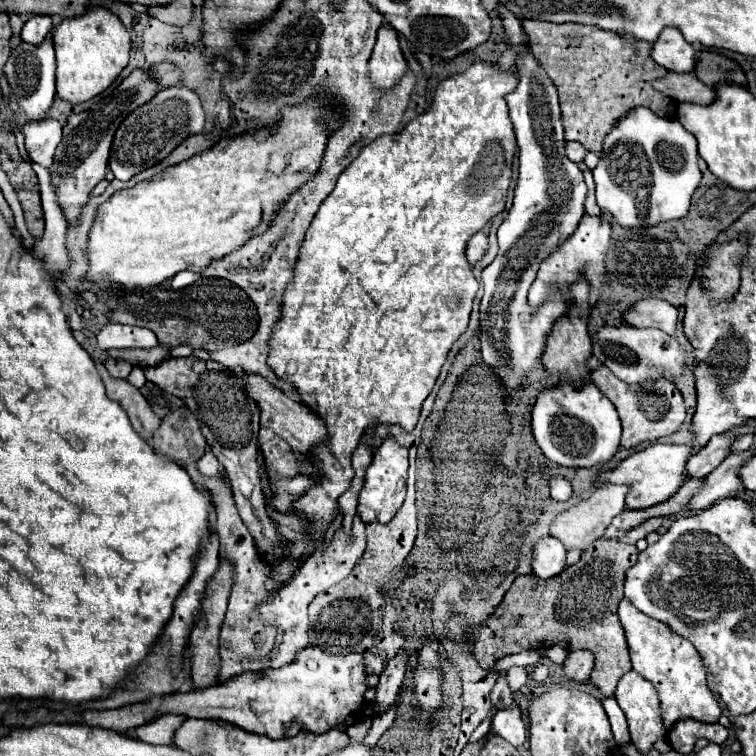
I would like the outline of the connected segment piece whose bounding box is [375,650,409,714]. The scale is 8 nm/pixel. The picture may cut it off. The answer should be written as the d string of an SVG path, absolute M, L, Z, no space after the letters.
M401 650L385 668L385 672L381 674L379 678L379 684L377 684L377 696L375 696L375 704L379 706L377 714L383 714L387 712L393 704L395 704L395 698L401 690L401 682L405 678L405 666L407 666L407 654Z

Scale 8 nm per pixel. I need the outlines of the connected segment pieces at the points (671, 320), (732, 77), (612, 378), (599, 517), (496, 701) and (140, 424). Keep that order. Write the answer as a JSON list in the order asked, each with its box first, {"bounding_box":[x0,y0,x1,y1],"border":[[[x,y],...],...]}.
[{"bounding_box":[623,298,677,334],"border":[[[647,298],[635,302],[627,312],[623,312],[627,324],[635,328],[659,328],[667,334],[675,334],[677,308],[659,298]]]},{"bounding_box":[693,50,747,86],"border":[[[709,50],[699,52],[693,72],[707,86],[715,86],[721,80],[725,80],[729,84],[747,86],[747,78],[745,78],[741,66],[717,52],[709,52]]]},{"bounding_box":[591,366,685,448],"border":[[[599,366],[591,370],[591,382],[615,404],[619,412],[623,424],[623,448],[633,448],[643,442],[651,444],[661,436],[671,436],[685,420],[683,396],[671,380],[645,380],[643,384],[627,384],[619,380],[607,366]]]},{"bounding_box":[551,486,627,550],"border":[[[603,486],[603,488],[595,488],[585,500],[581,500],[579,504],[567,508],[565,512],[561,512],[553,522],[551,522],[551,536],[561,540],[561,544],[567,550],[585,550],[589,544],[593,544],[595,540],[603,538],[605,528],[611,524],[611,520],[623,512],[625,508],[625,494],[627,494],[627,486]]]},{"bounding_box":[491,674,515,710],"border":[[[499,674],[497,684],[495,684],[493,692],[491,692],[491,702],[493,702],[493,706],[495,706],[497,710],[499,710],[499,708],[511,708],[511,706],[515,704],[513,694],[511,694],[511,690],[509,690],[509,686],[507,686],[505,674]]]},{"bounding_box":[95,362,161,440],"border":[[[95,362],[95,364],[97,364],[97,370],[103,378],[103,384],[107,388],[107,396],[121,404],[121,408],[127,412],[135,432],[143,440],[151,440],[151,436],[155,434],[155,430],[161,424],[161,418],[153,414],[151,406],[147,404],[147,400],[143,398],[143,394],[135,386],[131,386],[127,380],[119,380],[119,378],[109,376],[109,372],[105,370],[105,366],[101,362]]]}]

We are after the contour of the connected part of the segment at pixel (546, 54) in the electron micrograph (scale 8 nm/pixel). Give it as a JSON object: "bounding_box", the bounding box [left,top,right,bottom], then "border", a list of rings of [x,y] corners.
{"bounding_box":[523,20,677,154],"border":[[[525,20],[523,28],[535,58],[559,90],[561,120],[567,140],[581,142],[589,152],[601,154],[607,132],[635,106],[647,106],[663,118],[675,118],[677,102],[651,86],[651,82],[665,76],[667,70],[651,60],[651,44],[645,40],[631,40],[631,36],[619,36],[617,32],[573,22],[553,24]]]}

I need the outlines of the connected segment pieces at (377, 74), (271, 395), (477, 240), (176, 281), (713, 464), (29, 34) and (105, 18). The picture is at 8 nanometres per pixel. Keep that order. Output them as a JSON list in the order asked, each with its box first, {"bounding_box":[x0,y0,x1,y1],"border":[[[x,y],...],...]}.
[{"bounding_box":[369,22,407,88],"border":[[[385,22],[377,32],[377,44],[369,60],[371,82],[377,88],[393,88],[405,70],[407,62],[399,48],[397,32]]]},{"bounding_box":[243,374,325,454],"border":[[[243,374],[243,380],[245,380],[245,388],[247,388],[247,394],[259,404],[259,410],[261,410],[261,426],[265,428],[271,428],[279,438],[287,440],[287,444],[295,450],[295,452],[301,452],[301,454],[309,454],[309,448],[321,440],[325,440],[325,426],[323,426],[323,420],[311,412],[307,406],[303,406],[301,402],[295,402],[291,400],[289,396],[285,396],[279,388],[275,388],[273,384],[267,384],[267,380],[263,380],[261,376],[249,376],[249,374]]]},{"bounding_box":[465,232,487,264],"border":[[[483,232],[473,234],[473,236],[469,238],[469,242],[467,242],[467,252],[465,252],[465,254],[467,254],[469,264],[479,262],[479,260],[483,258],[485,250],[487,250],[487,236],[485,236]]]},{"bounding_box":[171,272,199,290],"border":[[[179,272],[175,278],[171,278],[171,288],[173,290],[181,290],[181,288],[187,288],[187,286],[191,286],[195,280],[199,278],[199,274],[195,274],[195,272]]]},{"bounding_box":[687,434,735,478],"border":[[[725,434],[713,436],[705,448],[687,460],[687,476],[691,478],[705,478],[711,470],[715,470],[727,456],[735,438],[727,438]]]},{"bounding_box":[21,16,53,44],"border":[[[31,16],[21,32],[21,38],[27,44],[43,44],[43,40],[47,38],[47,32],[53,30],[53,20],[51,16]]]},{"bounding_box":[53,8,131,104],"border":[[[91,8],[83,16],[65,18],[53,32],[53,46],[57,54],[57,94],[71,104],[81,104],[107,90],[121,74],[129,62],[131,38],[113,12]]]}]

